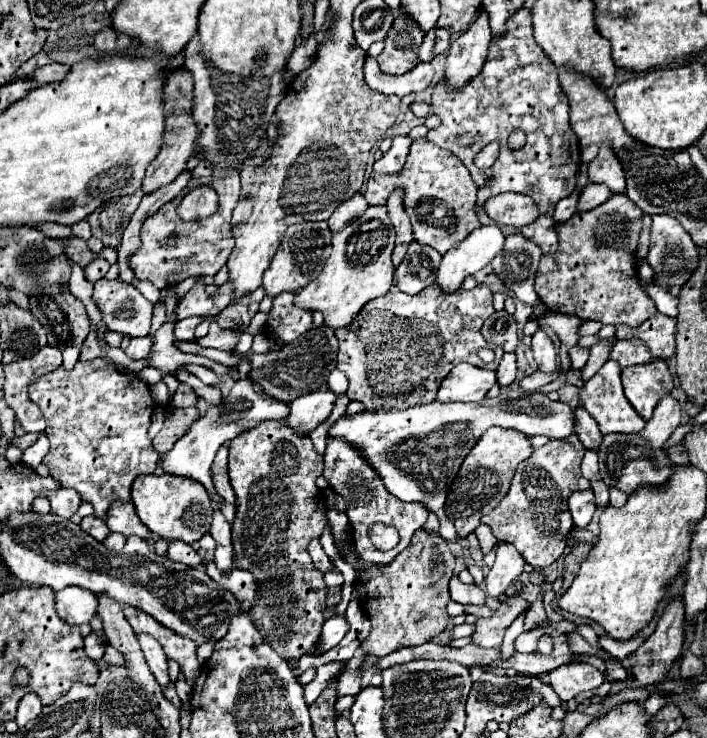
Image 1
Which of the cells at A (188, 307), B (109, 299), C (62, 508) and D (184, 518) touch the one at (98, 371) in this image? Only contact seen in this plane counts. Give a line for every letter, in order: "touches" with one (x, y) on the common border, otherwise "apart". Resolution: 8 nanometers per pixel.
A: apart
B: apart
C: touches (75, 490)
D: touches (136, 478)

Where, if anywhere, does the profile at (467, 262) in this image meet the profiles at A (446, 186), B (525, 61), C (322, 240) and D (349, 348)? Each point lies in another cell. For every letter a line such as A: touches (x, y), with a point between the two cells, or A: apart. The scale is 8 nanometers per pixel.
A: touches (463, 239)
B: touches (501, 230)
C: apart
D: touches (444, 290)

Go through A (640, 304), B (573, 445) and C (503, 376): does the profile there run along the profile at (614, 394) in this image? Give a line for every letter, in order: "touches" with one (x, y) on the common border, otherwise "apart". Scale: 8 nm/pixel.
A: apart
B: apart
C: apart

